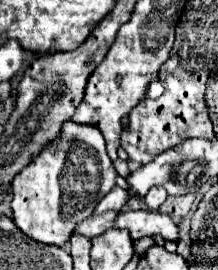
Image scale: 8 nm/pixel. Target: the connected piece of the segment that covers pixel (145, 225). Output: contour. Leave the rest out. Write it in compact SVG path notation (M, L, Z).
M129 210L119 212L115 220L115 228L125 228L131 232L133 240L139 240L143 236L161 236L163 240L179 242L179 228L171 220L171 216L159 214L155 210Z

